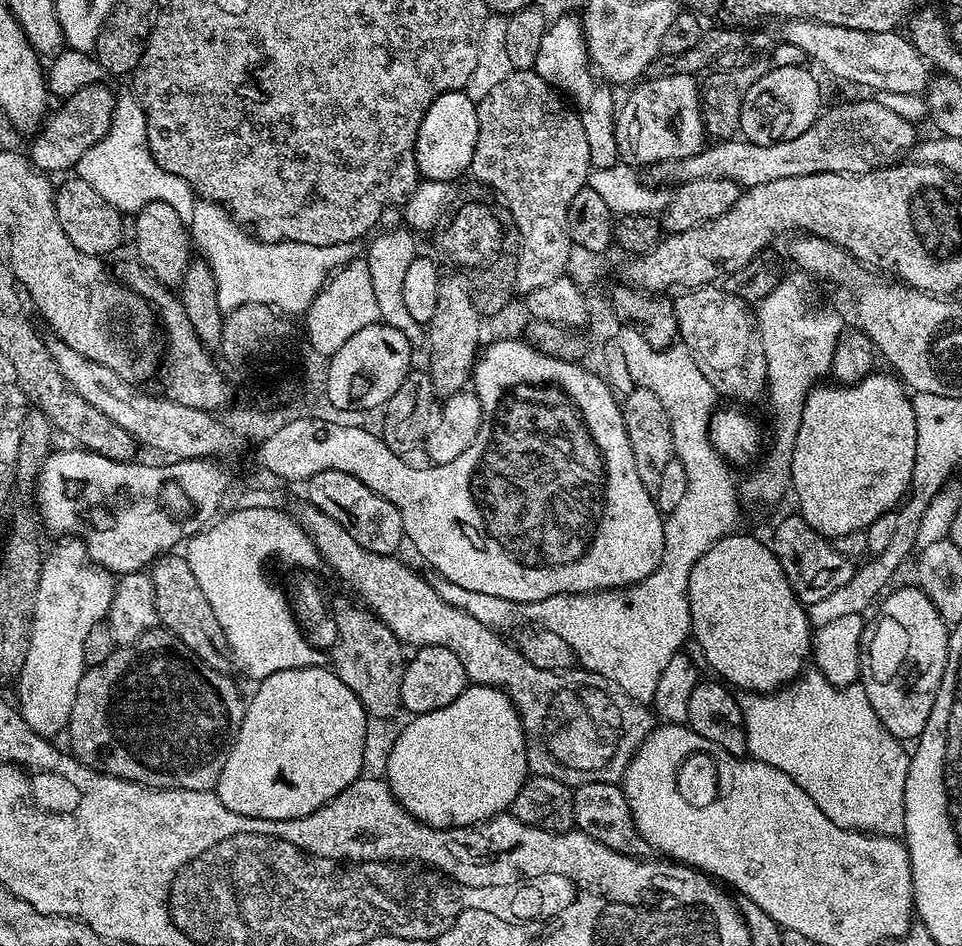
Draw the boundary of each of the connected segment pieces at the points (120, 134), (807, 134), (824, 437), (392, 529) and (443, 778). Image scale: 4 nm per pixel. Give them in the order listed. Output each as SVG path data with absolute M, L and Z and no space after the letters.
M135 102L129 104L129 108L121 107L117 111L114 117L114 127L104 135L104 139L99 140L94 146L90 146L90 150L86 150L86 154L82 154L82 158L76 163L74 169L75 175L79 179L85 180L90 186L94 186L96 193L110 206L117 208L121 214L128 214L128 212L135 214L150 202L166 202L170 206L174 206L174 210L178 210L178 218L182 218L186 222L191 221L198 199L196 193L185 180L178 178L176 174L162 170L162 166L158 166L158 162L154 162L152 152L148 149L148 123L144 117L144 111Z
M879 99L856 100L853 104L836 104L833 108L825 107L814 123L806 130L802 130L802 134L798 134L798 138L790 138L786 142L778 142L770 146L751 144L743 138L712 142L693 156L651 165L647 169L649 176L647 179L660 186L668 186L671 180L683 182L698 178L730 179L741 189L746 189L766 182L778 182L778 178L798 178L806 174L848 172L850 175L856 176L859 172L872 172L875 168L885 167L897 158L903 157L900 155L903 152L905 155L918 139L916 128L917 125L913 121L894 114L894 110L886 110L886 106L882 106Z
M873 371L871 376L857 380L855 384L847 386L835 386L836 388L813 387L805 400L805 406L801 414L801 426L798 429L797 442L794 445L793 454L793 484L796 491L795 507L798 515L809 524L812 529L825 538L833 538L838 535L850 534L851 531L865 531L883 512L893 511L904 500L911 486L911 474L913 463L916 461L916 447L918 446L918 430L914 426L914 410L909 393L905 385L895 375Z
M326 470L311 476L306 481L306 488L307 503L322 514L334 518L334 522L341 524L350 538L354 538L354 542L358 542L358 546L362 546L367 552L390 556L397 551L395 548L400 543L405 543L404 527L398 510L393 504L386 502L386 498L374 494L370 486L358 482L358 478L342 474L338 470Z
M472 684L450 706L412 716L409 724L396 736L388 752L388 789L416 820L431 828L468 828L511 809L518 790L522 790L528 771L524 727L520 714L500 688Z

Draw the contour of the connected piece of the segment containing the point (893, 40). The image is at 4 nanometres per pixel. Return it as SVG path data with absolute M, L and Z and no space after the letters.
M786 20L779 28L781 41L793 43L800 54L805 57L808 55L814 63L821 64L830 75L837 76L840 80L873 88L873 93L876 94L920 94L927 89L930 65L918 54L911 39L899 31L850 30L846 26L830 26L813 20Z

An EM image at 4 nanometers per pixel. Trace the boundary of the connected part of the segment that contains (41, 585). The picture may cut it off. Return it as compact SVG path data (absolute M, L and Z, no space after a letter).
M60 538L52 549L43 553L44 565L38 578L38 598L34 598L34 618L30 626L30 642L26 650L26 662L15 685L20 695L18 711L20 717L38 735L45 738L56 738L68 726L70 710L74 706L74 694L78 694L78 682L86 667L82 646L86 646L86 634L107 617L112 595L116 589L113 573L95 564L88 556L84 543L75 538Z

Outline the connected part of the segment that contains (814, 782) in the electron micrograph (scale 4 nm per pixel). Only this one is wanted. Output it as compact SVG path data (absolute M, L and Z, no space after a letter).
M812 666L801 671L796 679L789 680L783 688L774 692L744 692L739 701L747 755L751 759L766 762L766 766L774 766L794 778L794 782L814 798L814 806L818 806L830 822L851 832L903 837L910 752L890 734L890 730L886 730L886 726L882 726L878 714L874 714L874 706L870 706L870 698L866 698L863 684L832 685L819 668Z

